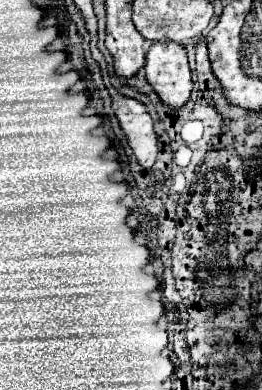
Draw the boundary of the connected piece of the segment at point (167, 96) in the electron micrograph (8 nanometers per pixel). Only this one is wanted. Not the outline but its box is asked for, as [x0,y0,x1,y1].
[145,42,191,110]

